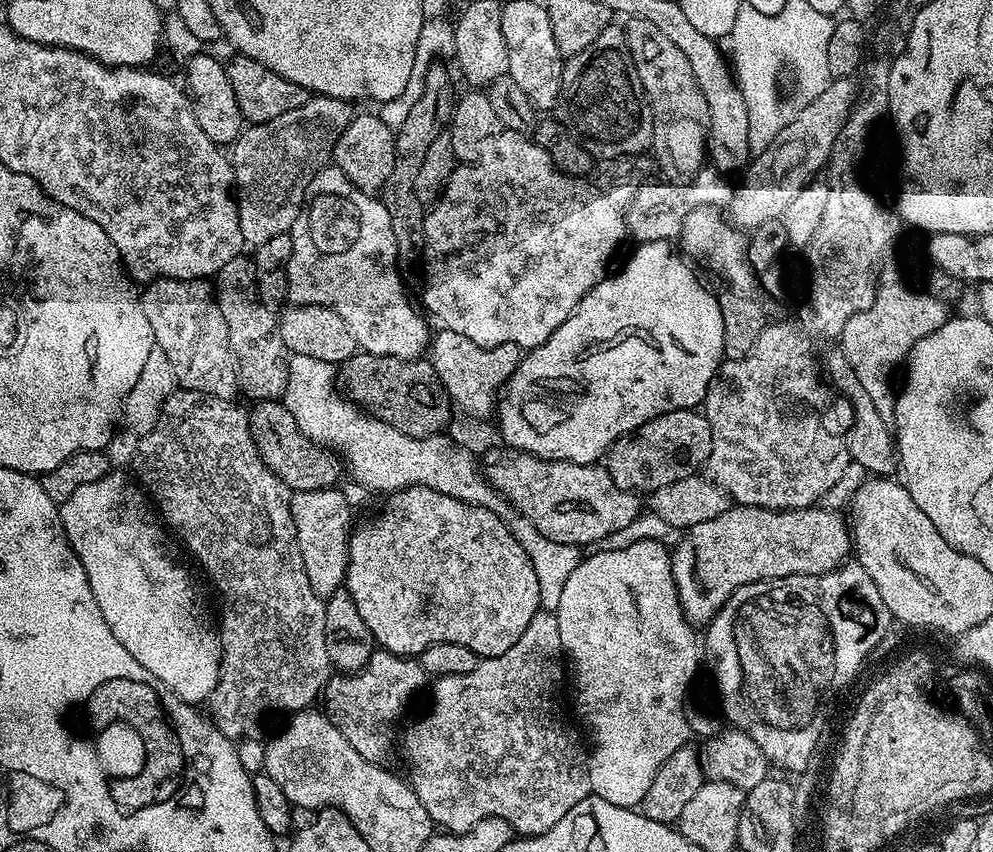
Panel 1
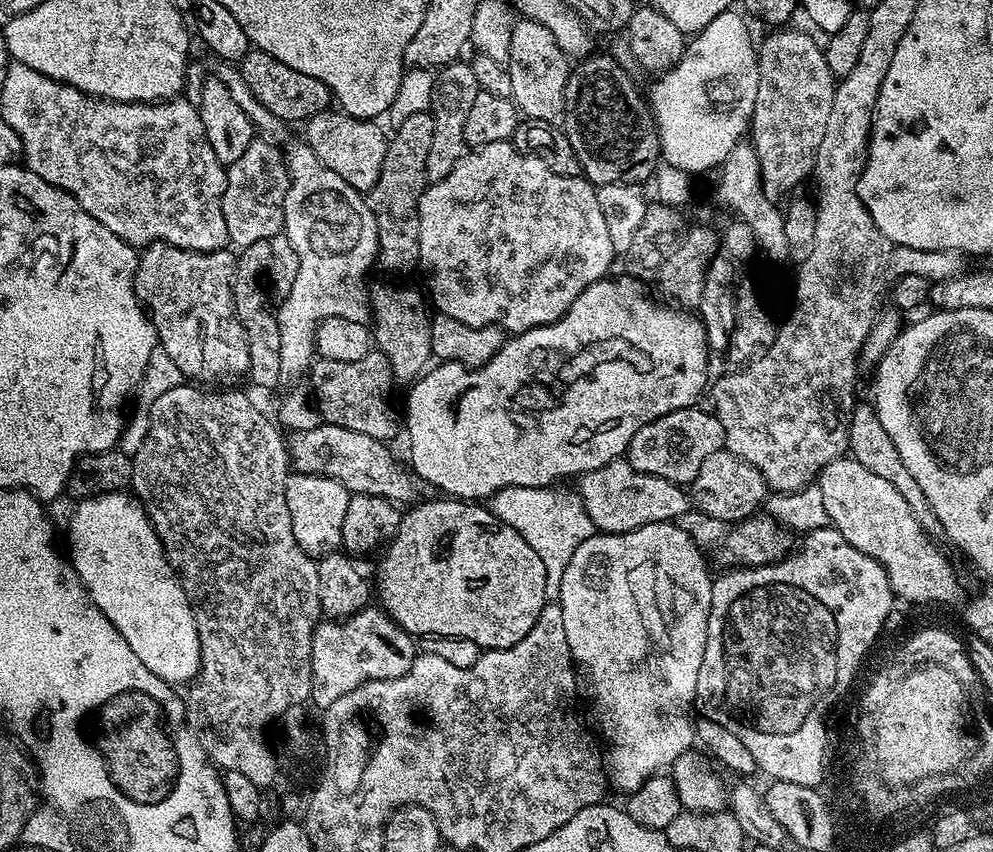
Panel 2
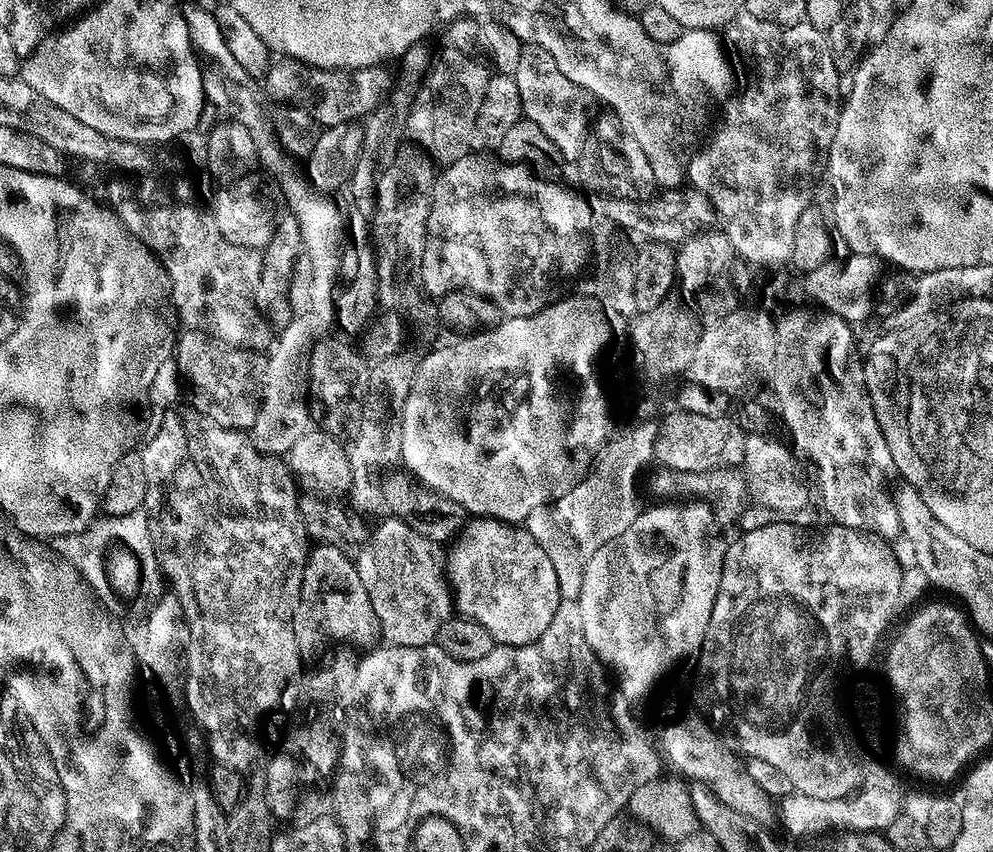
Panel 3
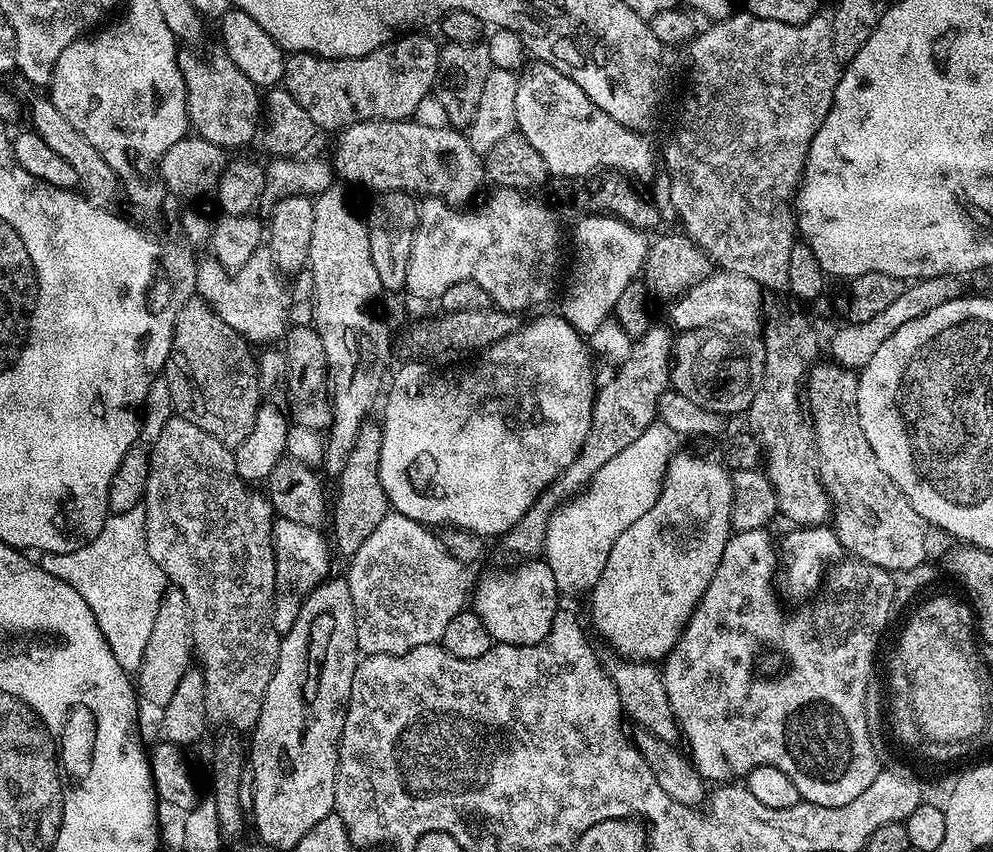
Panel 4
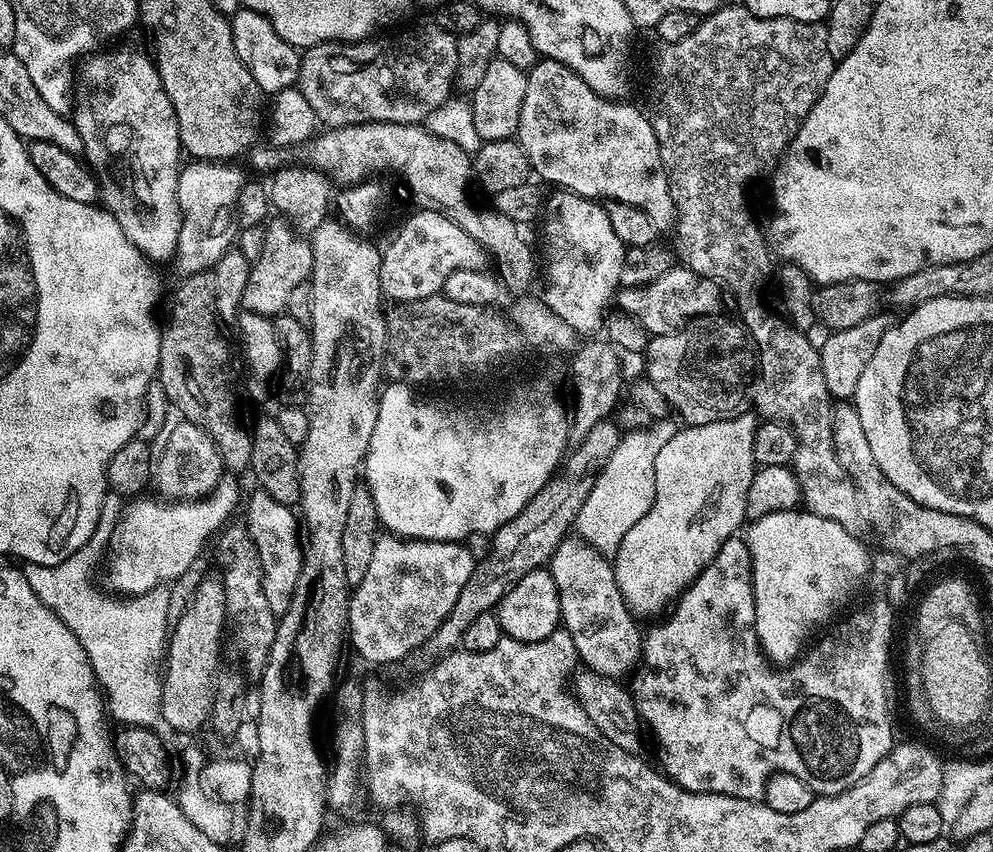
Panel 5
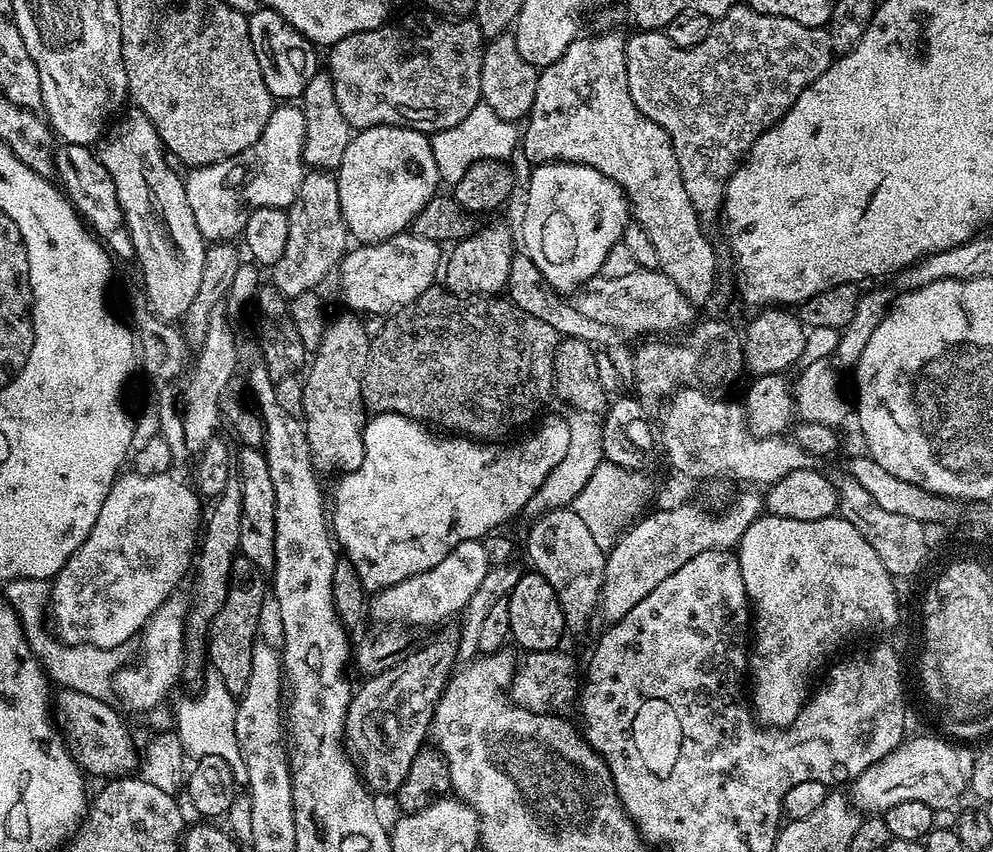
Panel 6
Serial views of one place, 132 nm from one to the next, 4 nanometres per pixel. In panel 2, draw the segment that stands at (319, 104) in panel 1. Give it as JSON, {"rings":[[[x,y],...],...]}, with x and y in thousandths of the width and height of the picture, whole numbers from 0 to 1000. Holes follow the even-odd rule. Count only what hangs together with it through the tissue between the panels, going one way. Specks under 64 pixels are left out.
{"rings":[[[255,162],[252,171],[248,171],[248,181],[244,181],[244,185],[240,185],[240,190],[229,194],[228,205],[226,209],[226,225],[224,228],[224,256],[228,256],[228,270],[230,271],[230,281],[236,288],[239,286],[242,293],[256,289],[256,284],[269,284],[275,277],[283,276],[286,265],[286,229],[290,222],[290,194],[284,178],[281,178],[274,169],[269,169],[268,165],[262,164],[266,162]]]}

